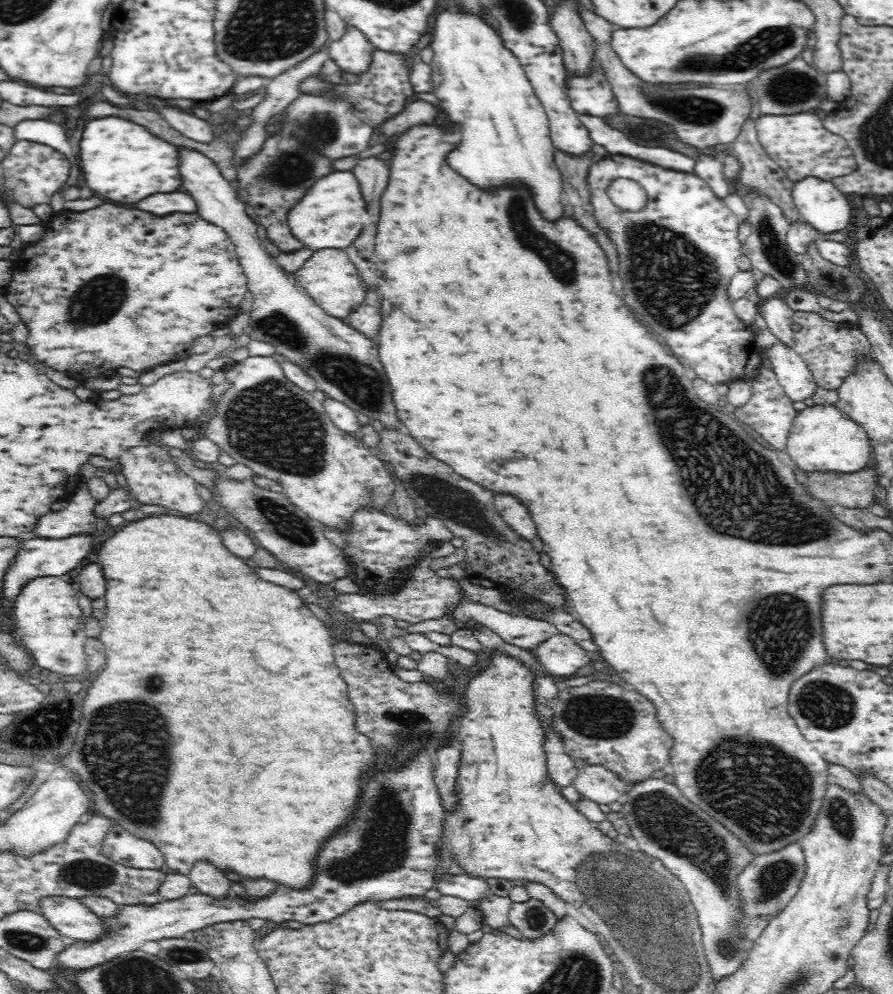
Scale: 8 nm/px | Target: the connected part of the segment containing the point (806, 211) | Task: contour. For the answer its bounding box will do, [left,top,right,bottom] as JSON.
[792,177,855,235]

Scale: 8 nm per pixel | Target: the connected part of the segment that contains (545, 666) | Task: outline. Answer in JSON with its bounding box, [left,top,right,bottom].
[531,632,590,678]

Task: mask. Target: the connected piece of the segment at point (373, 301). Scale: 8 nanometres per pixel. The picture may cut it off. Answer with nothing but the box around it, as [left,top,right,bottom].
[348,290,380,338]

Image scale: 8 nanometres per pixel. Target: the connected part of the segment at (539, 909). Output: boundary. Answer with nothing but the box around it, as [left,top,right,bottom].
[508,898,558,942]

